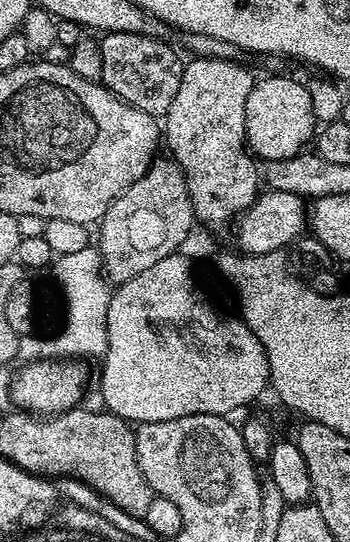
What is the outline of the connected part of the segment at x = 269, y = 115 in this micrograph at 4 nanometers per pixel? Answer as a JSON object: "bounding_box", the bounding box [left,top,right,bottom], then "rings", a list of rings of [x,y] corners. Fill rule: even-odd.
{"bounding_box":[244,78,318,162],"rings":[[[264,78],[260,82],[259,79],[253,85],[250,96],[246,96],[246,132],[244,136],[249,151],[257,159],[268,162],[294,157],[313,141],[317,130],[318,121],[311,108],[310,92],[307,91],[303,81],[295,82],[292,78]]]}

